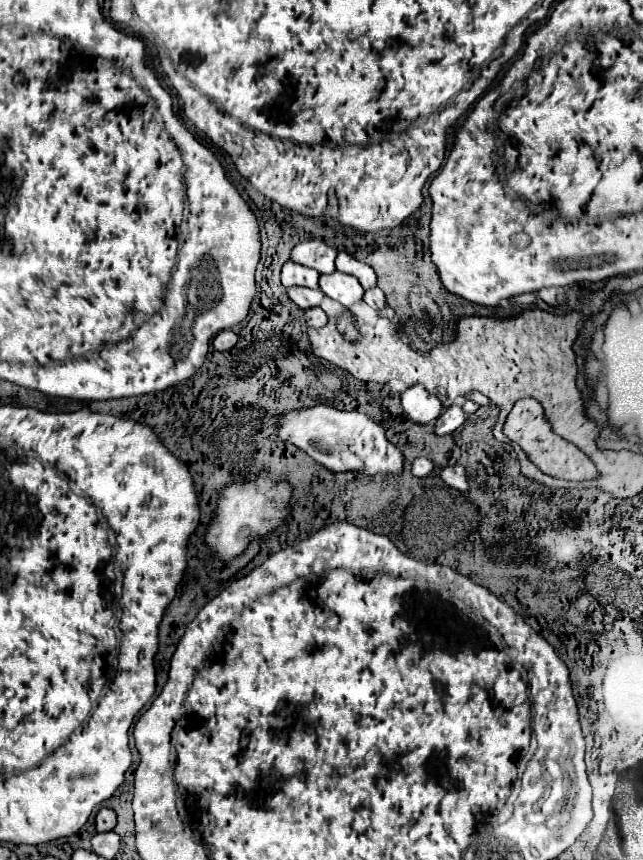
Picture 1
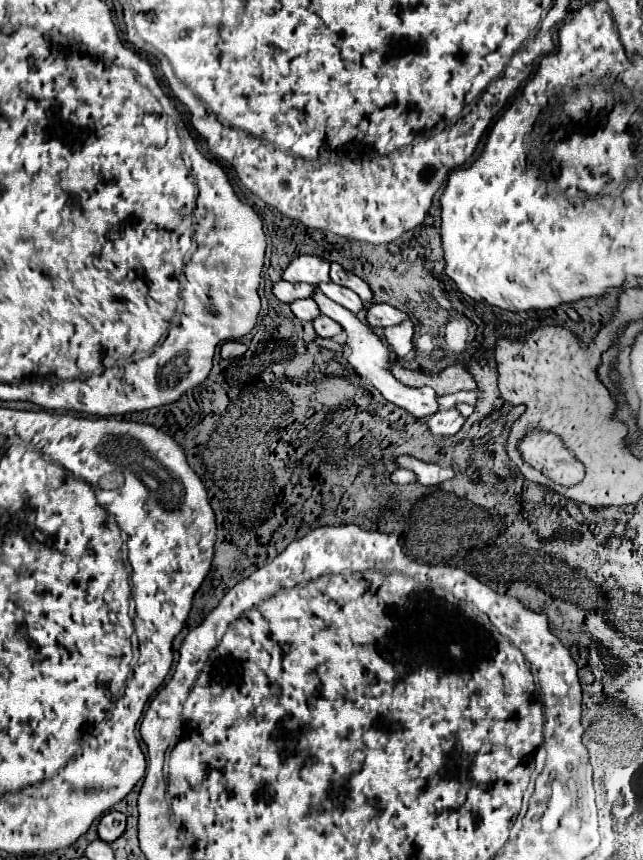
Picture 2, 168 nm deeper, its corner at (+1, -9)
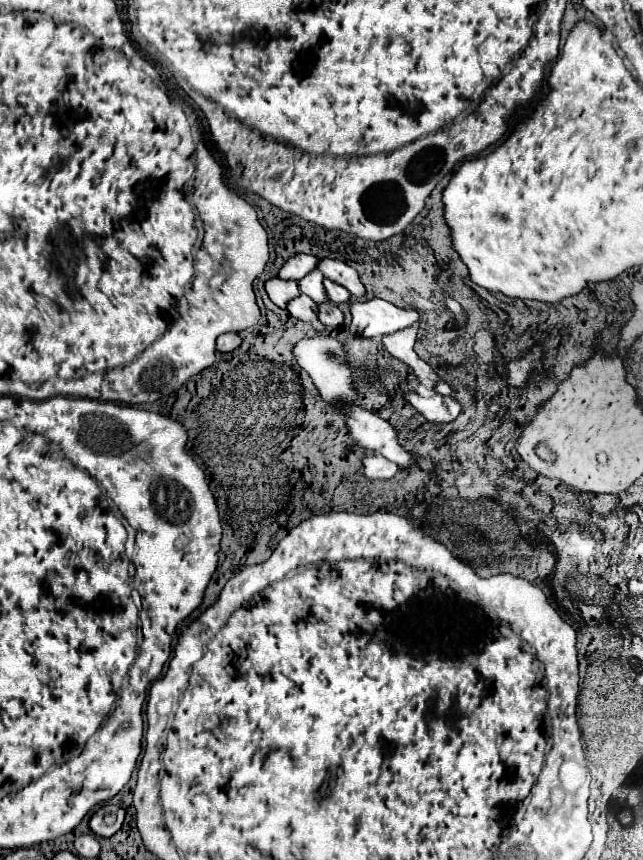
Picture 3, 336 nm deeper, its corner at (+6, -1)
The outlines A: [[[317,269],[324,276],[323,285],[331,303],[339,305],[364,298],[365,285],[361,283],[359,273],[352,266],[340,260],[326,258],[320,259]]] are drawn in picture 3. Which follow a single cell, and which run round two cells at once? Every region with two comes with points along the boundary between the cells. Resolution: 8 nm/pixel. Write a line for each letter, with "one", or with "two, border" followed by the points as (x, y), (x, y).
A: two, border (324, 278), (328, 277), (340, 283), (353, 298)

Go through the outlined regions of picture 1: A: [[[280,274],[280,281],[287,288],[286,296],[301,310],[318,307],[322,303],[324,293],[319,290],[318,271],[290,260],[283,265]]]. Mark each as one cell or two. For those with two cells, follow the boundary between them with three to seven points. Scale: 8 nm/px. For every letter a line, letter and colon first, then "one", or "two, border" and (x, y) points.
A: two, border (287, 288), (293, 285), (302, 285), (318, 290)

